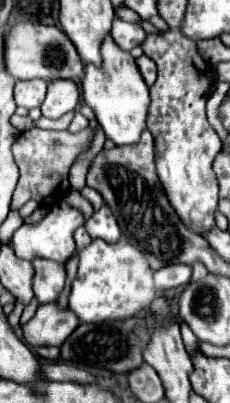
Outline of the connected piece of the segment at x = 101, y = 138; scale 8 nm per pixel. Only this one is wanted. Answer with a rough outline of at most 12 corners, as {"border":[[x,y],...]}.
{"border":[[101,127],[89,149],[79,155],[69,171],[69,183],[81,191],[87,169],[101,153],[105,135]]}

